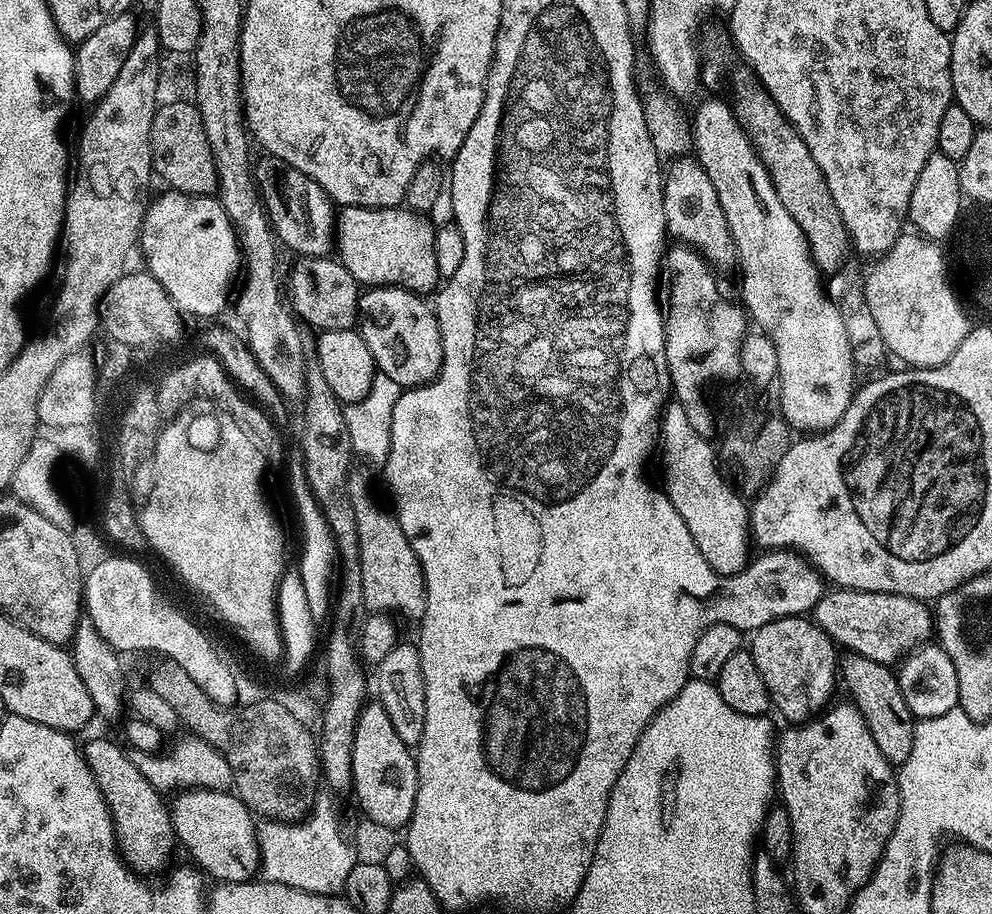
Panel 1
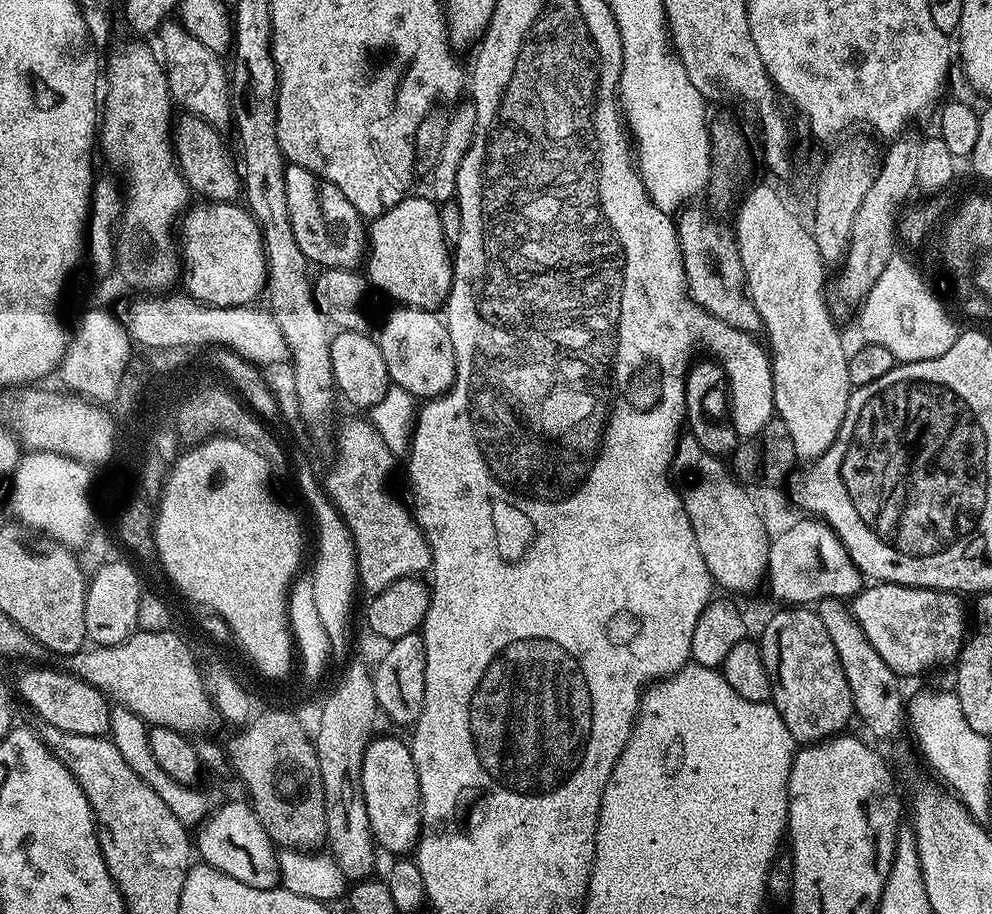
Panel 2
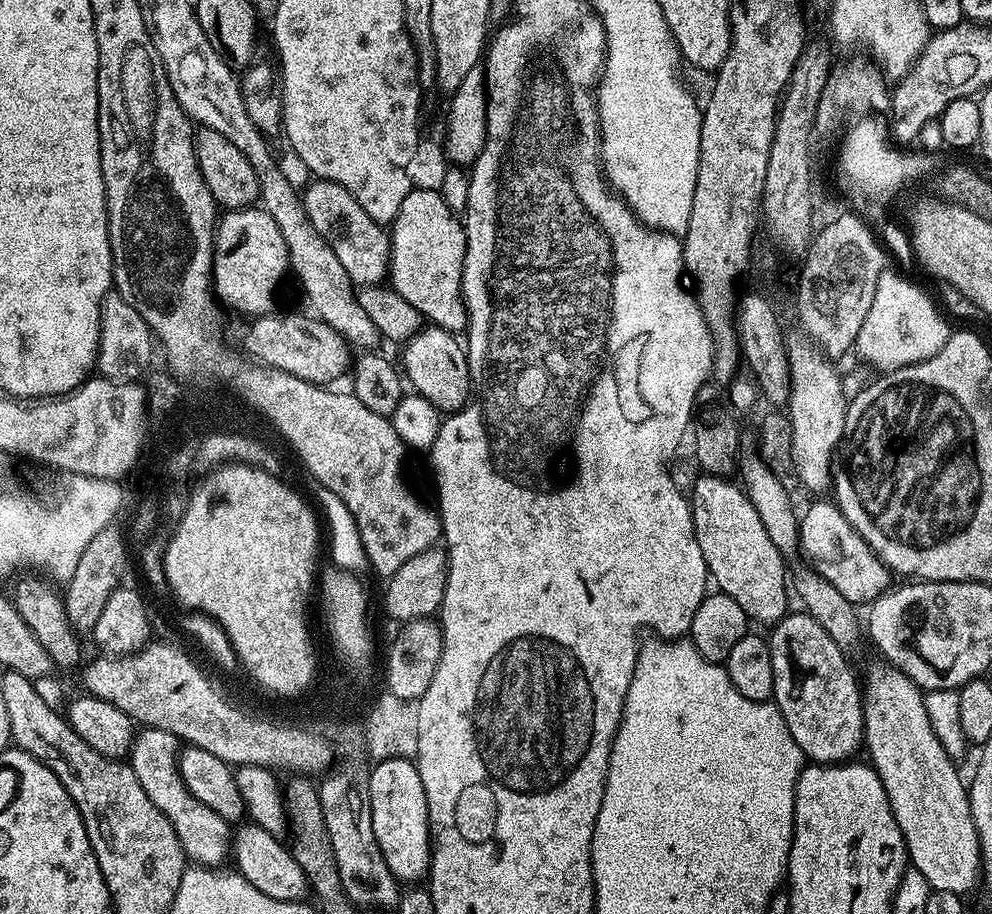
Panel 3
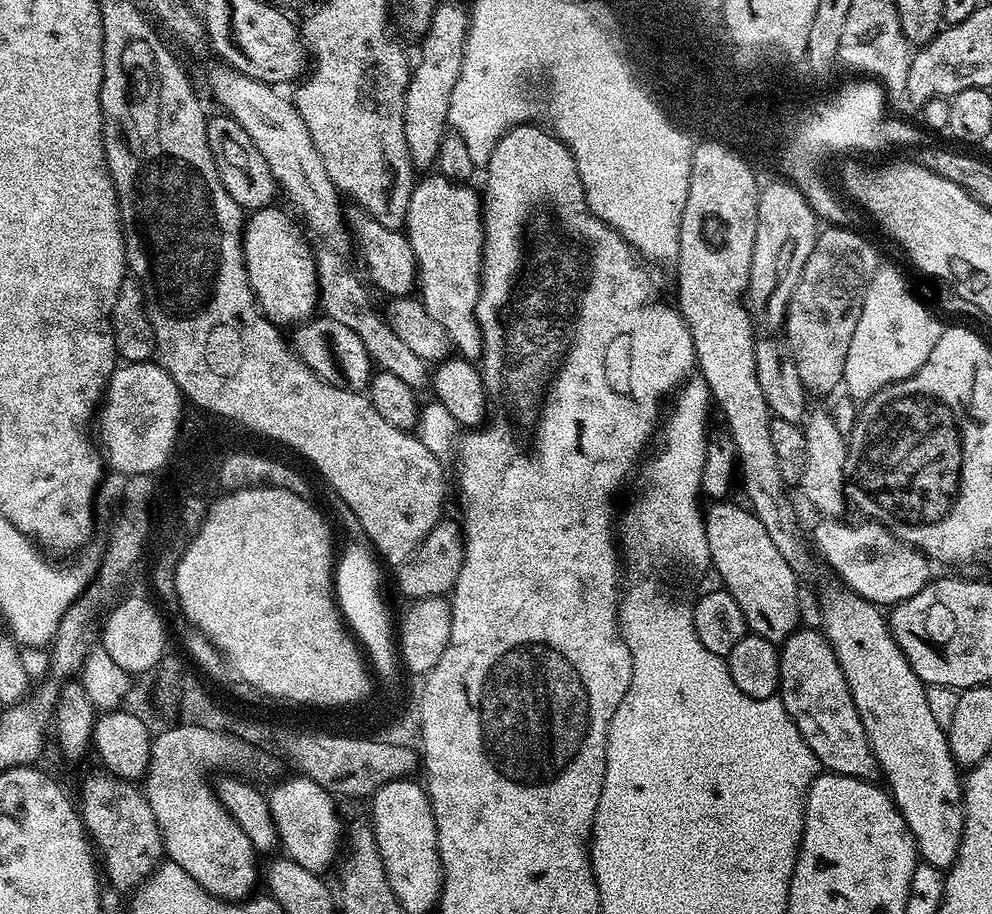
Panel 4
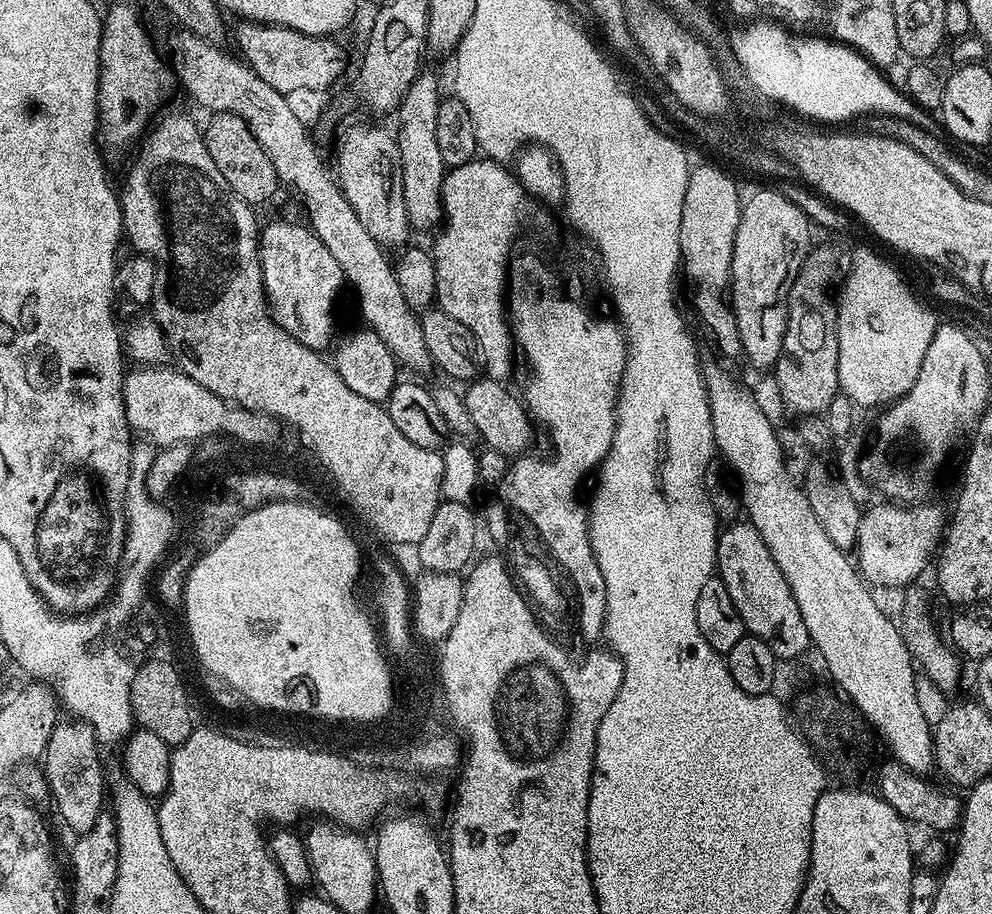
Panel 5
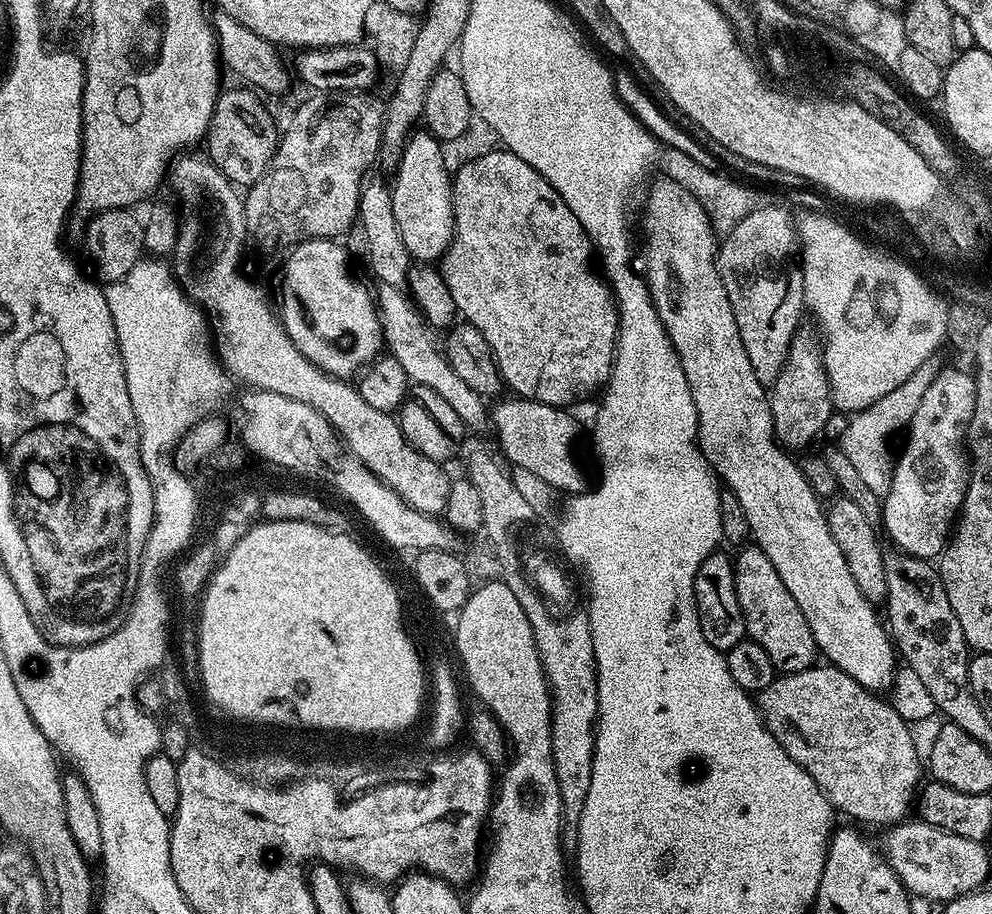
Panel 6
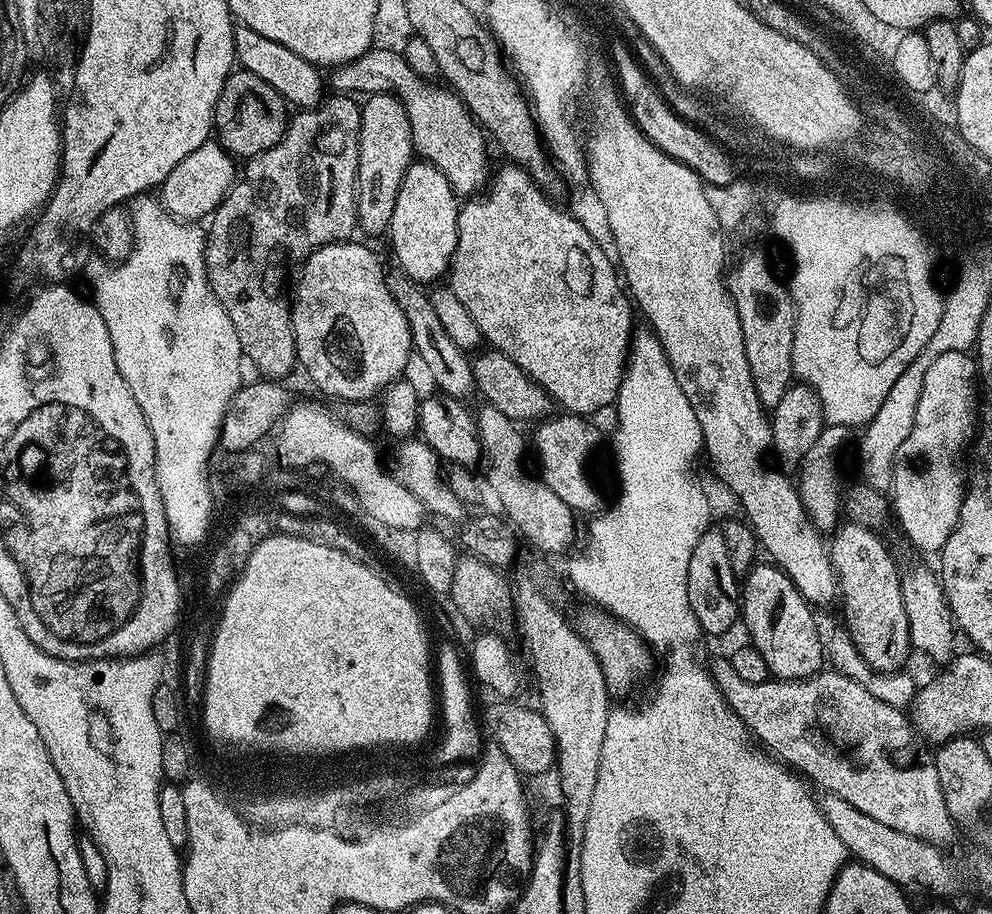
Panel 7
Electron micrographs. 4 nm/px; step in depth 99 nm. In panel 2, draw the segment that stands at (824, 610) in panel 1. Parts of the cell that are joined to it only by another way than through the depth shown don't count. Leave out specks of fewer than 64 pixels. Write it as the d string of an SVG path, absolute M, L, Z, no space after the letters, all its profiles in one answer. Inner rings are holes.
M872 582L851 597L850 611L870 646L878 650L882 662L886 662L897 677L905 678L916 676L935 664L951 665L959 656L966 639L964 608L960 600L955 592Z

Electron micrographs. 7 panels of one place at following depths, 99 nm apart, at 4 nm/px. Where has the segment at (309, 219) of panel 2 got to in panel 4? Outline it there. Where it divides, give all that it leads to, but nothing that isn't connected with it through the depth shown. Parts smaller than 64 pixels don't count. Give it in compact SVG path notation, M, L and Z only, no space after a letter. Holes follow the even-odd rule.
M359 206L347 209L346 223L354 252L356 248L361 262L364 263L363 275L367 283L373 289L376 287L378 291L385 292L385 297L388 298L409 295L416 288L416 259L407 235L395 228L382 226L382 222L378 222Z

